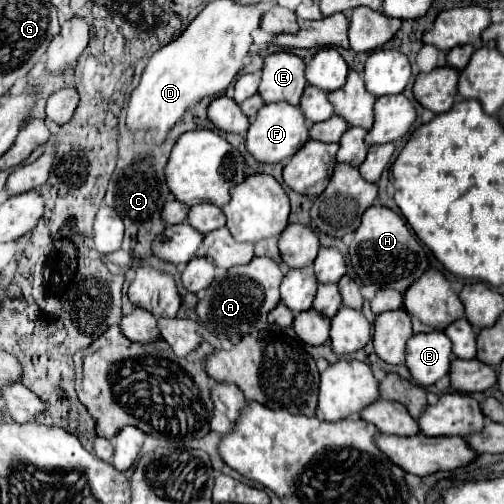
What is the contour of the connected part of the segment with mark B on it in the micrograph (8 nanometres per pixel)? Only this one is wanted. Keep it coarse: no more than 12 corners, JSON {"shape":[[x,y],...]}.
{"shape":[[440,333],[412,335],[406,367],[428,387],[450,369],[452,343]]}

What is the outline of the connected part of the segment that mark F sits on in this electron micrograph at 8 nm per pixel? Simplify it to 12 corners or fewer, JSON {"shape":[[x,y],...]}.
{"shape":[[268,103],[246,133],[260,163],[290,159],[308,141],[302,111]]}

